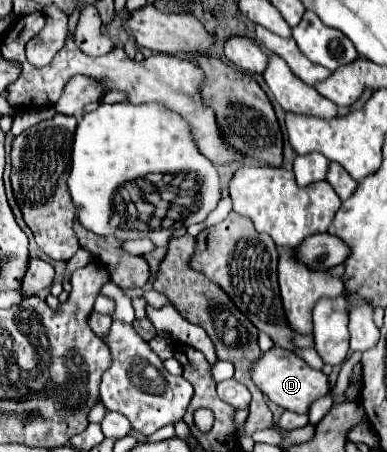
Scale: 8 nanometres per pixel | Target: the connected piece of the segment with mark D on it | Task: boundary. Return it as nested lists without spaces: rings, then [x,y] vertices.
[[[277,346],[263,352],[261,358],[251,366],[251,378],[253,378],[255,386],[271,402],[275,402],[277,406],[281,406],[285,410],[293,410],[297,414],[305,414],[313,400],[317,400],[319,396],[329,392],[329,378],[321,370],[313,370],[295,352],[277,348]]]

